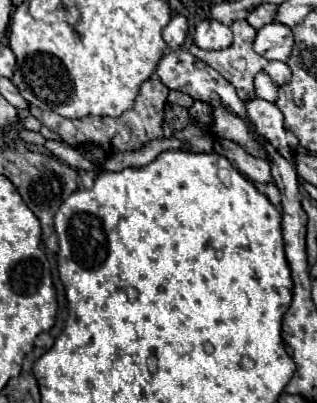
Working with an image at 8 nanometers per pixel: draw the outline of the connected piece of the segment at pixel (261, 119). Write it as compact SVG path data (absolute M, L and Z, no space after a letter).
M254 98L254 100L246 102L246 108L248 108L248 120L256 126L258 134L264 140L272 142L274 148L284 158L288 158L290 162L293 162L299 141L296 140L296 136L292 136L284 128L284 116L278 110L278 106L272 104L272 102L266 102L262 98Z

